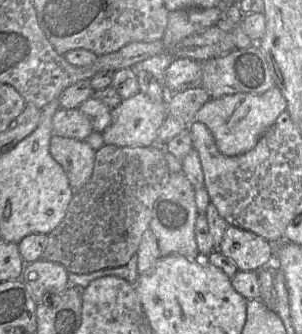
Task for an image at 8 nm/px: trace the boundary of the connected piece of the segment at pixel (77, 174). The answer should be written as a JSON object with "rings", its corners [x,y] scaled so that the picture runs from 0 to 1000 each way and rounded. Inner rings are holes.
{"rings":[[[172,404],[162,449],[222,521],[242,578],[298,539],[318,452],[281,419]]]}

